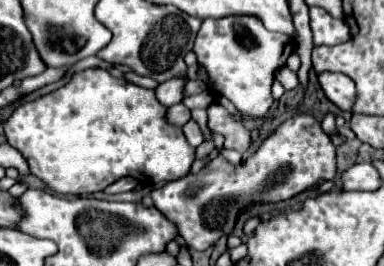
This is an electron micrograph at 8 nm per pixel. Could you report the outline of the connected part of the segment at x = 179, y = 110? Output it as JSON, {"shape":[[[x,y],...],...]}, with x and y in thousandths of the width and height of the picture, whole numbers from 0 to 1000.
{"shape":[[[453,391],[432,414],[432,451],[448,466],[448,474],[464,474],[474,481],[490,451],[495,451],[495,414],[474,391]]]}

